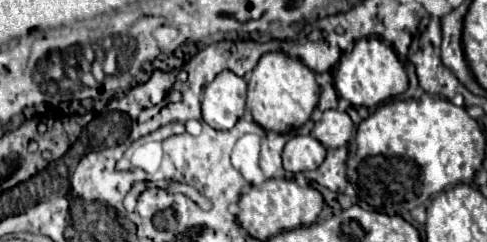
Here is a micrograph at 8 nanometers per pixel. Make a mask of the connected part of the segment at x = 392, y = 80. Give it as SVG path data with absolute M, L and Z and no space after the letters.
M361 38L355 42L355 48L349 54L343 54L339 64L333 70L335 90L341 98L349 100L353 106L379 106L383 100L403 94L409 86L403 64L399 62L395 50L379 38Z

